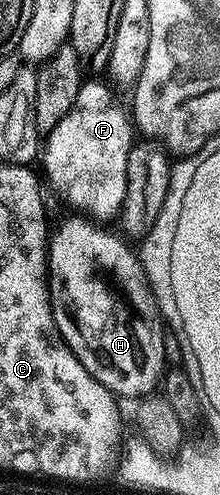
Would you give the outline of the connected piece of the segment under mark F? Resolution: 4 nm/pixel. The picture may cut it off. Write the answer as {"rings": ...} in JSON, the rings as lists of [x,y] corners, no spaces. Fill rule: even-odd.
{"rings":[[[82,81],[79,88],[79,96],[75,96],[75,104],[59,124],[44,139],[43,162],[45,158],[45,174],[53,185],[52,193],[62,203],[70,206],[70,211],[84,216],[97,224],[109,224],[116,219],[121,212],[123,196],[127,192],[127,164],[129,150],[135,145],[134,127],[131,118],[113,103],[114,91],[104,81]]]}

